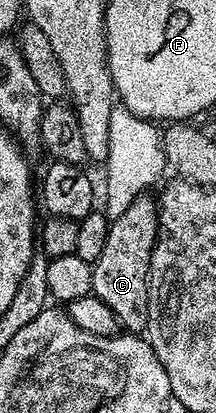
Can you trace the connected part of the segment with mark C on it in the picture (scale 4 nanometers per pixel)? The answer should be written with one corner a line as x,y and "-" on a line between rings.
148,197
134,200
122,216
111,219
102,256
92,263
92,293
110,308
121,331
135,335
148,328
148,269
158,225
157,199

